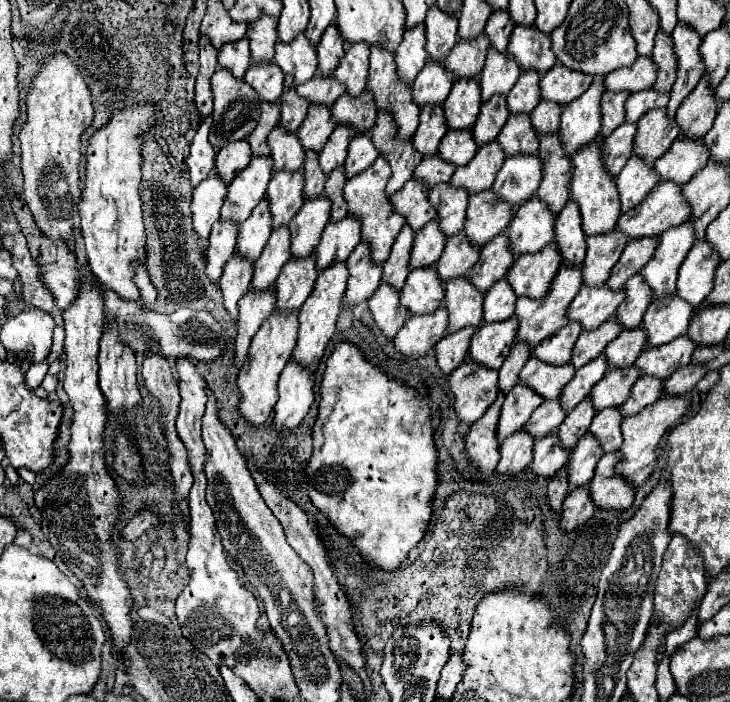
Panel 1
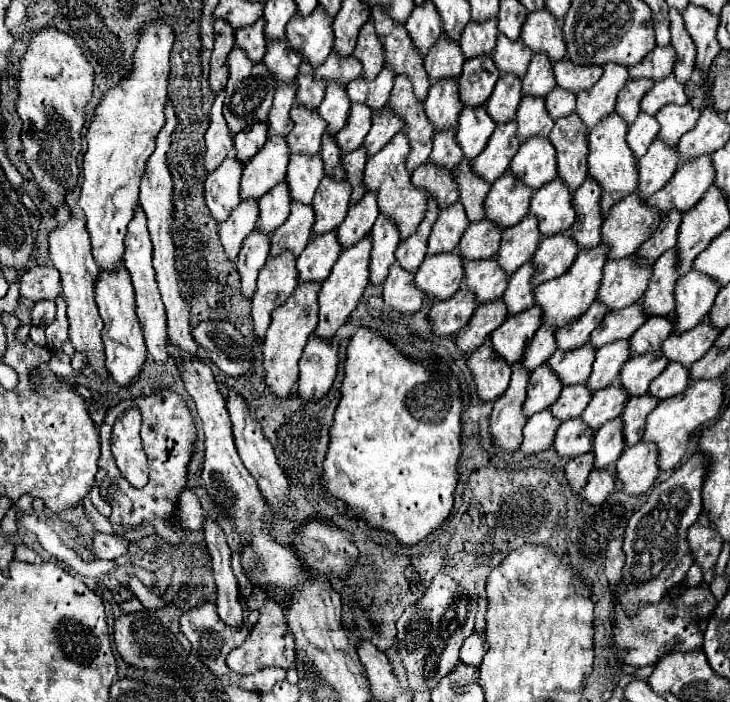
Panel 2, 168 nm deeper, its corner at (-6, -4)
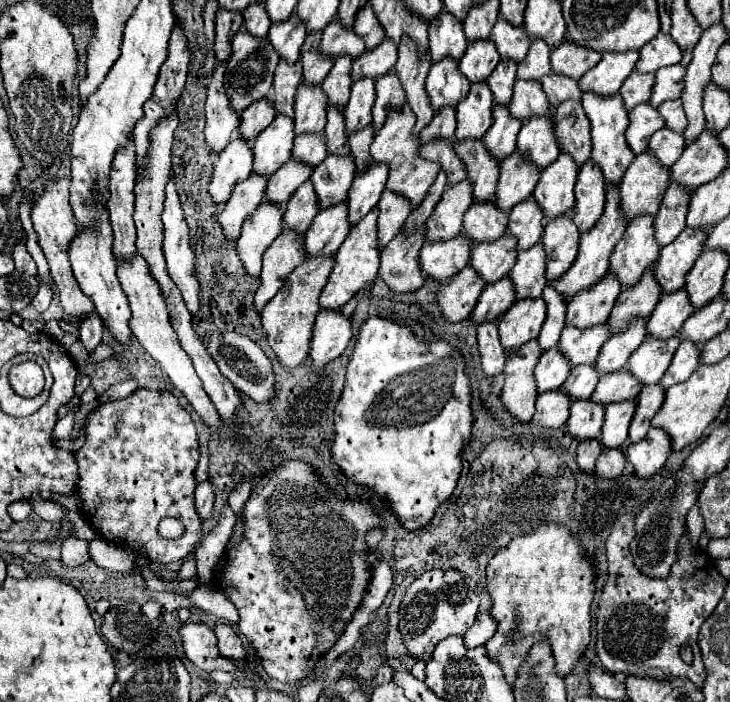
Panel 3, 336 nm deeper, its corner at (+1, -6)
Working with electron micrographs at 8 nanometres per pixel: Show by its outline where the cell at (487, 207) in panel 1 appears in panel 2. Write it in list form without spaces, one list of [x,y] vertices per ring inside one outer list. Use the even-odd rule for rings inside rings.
[[[511,172],[503,174],[485,198],[485,218],[501,230],[519,224],[529,212],[531,194],[531,188],[525,188],[519,180],[513,180]]]

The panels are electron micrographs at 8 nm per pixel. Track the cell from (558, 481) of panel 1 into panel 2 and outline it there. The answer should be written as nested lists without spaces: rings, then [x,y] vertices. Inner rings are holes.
[[[589,452],[585,456],[577,456],[569,460],[569,464],[565,466],[565,476],[573,494],[577,494],[587,484],[587,476],[591,468],[593,468],[593,456],[589,456]]]

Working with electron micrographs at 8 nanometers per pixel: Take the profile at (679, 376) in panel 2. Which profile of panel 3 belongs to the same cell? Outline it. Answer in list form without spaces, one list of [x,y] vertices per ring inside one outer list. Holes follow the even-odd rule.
[[[682,342],[674,354],[674,360],[670,368],[666,370],[664,378],[660,380],[660,386],[670,388],[674,384],[680,384],[692,376],[692,372],[700,364],[700,350],[694,342]]]

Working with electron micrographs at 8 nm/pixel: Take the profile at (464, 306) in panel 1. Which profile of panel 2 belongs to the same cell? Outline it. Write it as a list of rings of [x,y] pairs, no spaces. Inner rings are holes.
[[[493,258],[465,264],[463,284],[469,292],[473,292],[479,306],[501,298],[503,292],[505,292],[507,280],[509,280],[509,276],[505,276],[501,272],[501,268],[497,268]]]

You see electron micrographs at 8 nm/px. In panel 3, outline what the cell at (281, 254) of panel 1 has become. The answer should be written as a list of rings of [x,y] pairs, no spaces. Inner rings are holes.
[[[306,180],[288,200],[284,210],[284,224],[298,232],[306,232],[314,216],[318,214],[318,196],[310,180]]]

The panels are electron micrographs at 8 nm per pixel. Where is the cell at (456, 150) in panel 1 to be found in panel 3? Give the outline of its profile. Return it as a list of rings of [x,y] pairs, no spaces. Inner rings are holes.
[[[476,82],[470,86],[468,96],[456,106],[456,138],[482,138],[486,130],[492,126],[492,106],[494,98],[486,82]]]

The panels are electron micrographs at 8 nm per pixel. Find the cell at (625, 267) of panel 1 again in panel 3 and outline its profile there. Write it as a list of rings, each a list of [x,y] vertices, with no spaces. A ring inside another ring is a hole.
[[[678,182],[670,184],[660,210],[656,214],[656,240],[660,246],[666,246],[678,238],[678,234],[686,228],[686,214],[692,194],[684,190]]]

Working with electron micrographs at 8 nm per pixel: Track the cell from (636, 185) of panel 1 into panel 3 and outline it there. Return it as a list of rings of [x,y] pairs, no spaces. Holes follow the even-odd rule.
[[[662,128],[658,130],[652,138],[650,138],[650,152],[658,156],[658,160],[664,164],[664,166],[670,166],[674,164],[682,150],[684,150],[686,142],[684,142],[684,136],[678,134],[678,132],[672,132],[670,128]]]

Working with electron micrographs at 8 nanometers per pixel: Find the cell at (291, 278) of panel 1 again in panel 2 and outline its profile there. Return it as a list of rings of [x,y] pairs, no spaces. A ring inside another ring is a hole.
[[[327,232],[325,236],[315,236],[297,258],[297,272],[299,272],[297,282],[321,284],[331,274],[331,268],[337,262],[339,254],[341,246],[337,244],[337,236],[333,236],[333,232]]]

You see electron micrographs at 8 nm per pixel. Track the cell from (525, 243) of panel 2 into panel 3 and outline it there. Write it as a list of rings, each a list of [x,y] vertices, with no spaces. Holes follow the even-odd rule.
[[[532,196],[512,208],[508,232],[518,238],[518,250],[528,250],[542,238],[544,212],[540,210]]]

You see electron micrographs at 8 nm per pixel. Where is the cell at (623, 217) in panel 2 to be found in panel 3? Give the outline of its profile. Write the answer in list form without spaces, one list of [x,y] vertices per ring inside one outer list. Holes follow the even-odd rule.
[[[650,152],[638,154],[620,182],[622,212],[626,214],[626,220],[640,214],[656,216],[668,184],[670,168],[662,166],[660,160]]]

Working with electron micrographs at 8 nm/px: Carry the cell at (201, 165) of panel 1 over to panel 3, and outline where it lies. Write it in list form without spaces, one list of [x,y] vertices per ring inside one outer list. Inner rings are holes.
[[[218,62],[214,68],[210,86],[208,86],[208,98],[206,98],[206,142],[212,146],[212,150],[220,152],[232,138],[232,132],[240,124],[240,114],[232,108],[230,98],[224,90],[224,72],[226,62]]]

